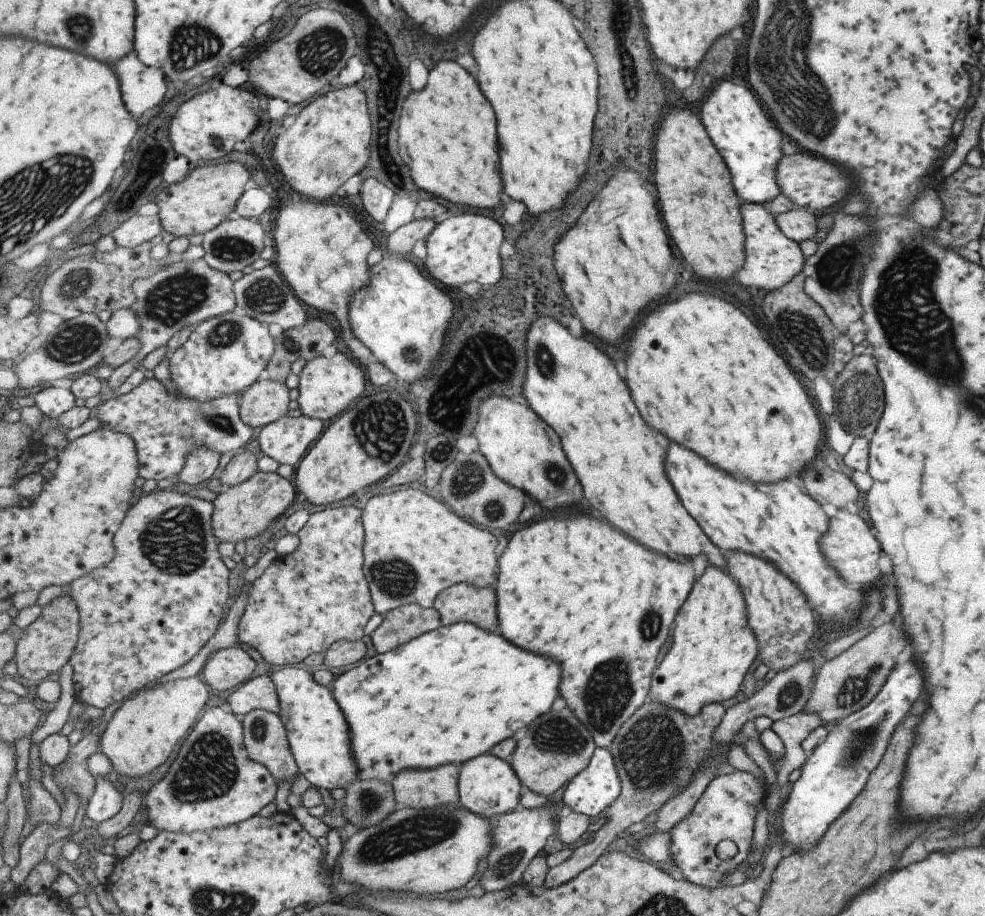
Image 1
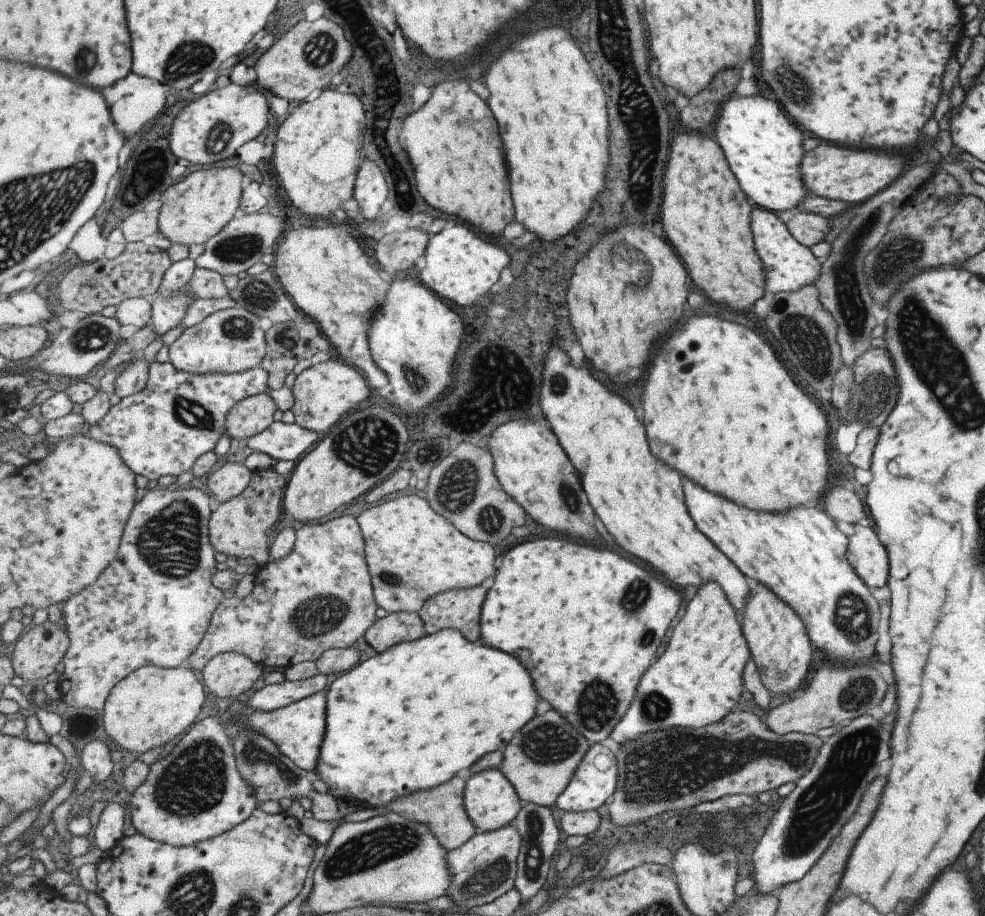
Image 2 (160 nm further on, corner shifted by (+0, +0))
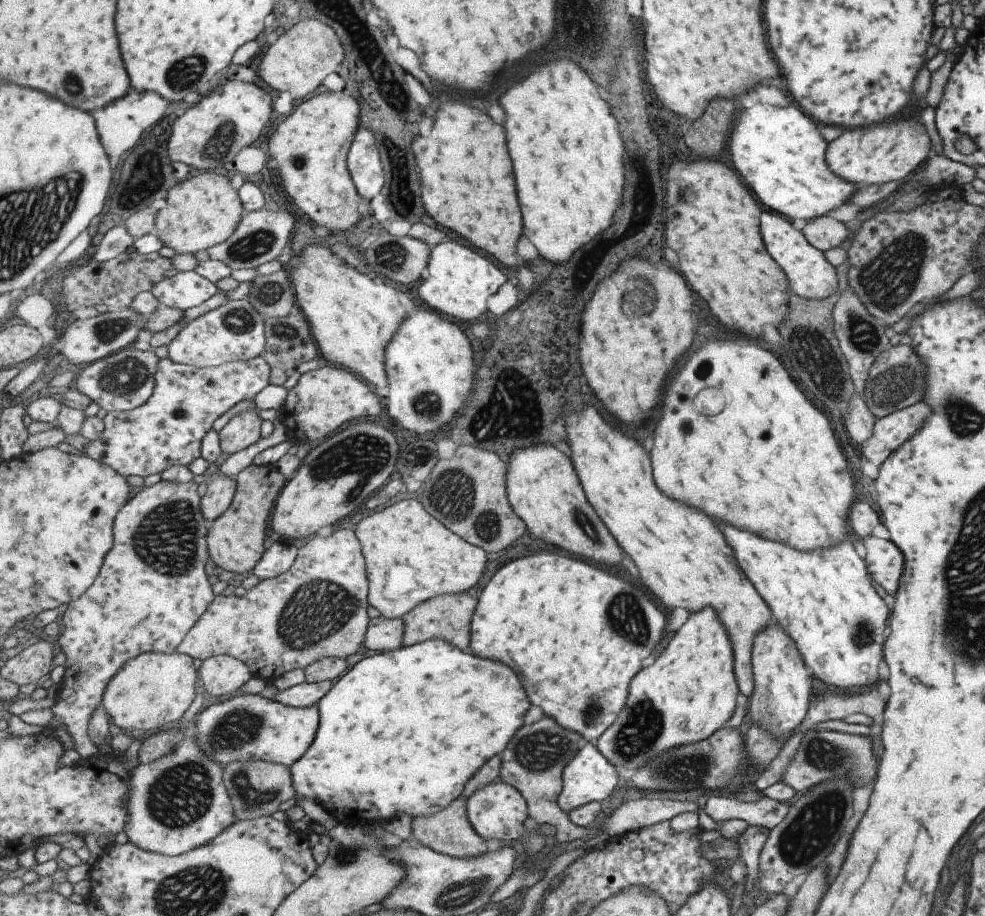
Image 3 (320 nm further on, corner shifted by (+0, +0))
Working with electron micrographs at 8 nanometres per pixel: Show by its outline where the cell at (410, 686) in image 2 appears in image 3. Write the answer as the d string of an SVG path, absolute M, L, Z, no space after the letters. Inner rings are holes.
M434 638L412 647L402 647L399 650L387 651L360 660L336 681L329 694L320 700L317 706L320 708L320 727L316 739L311 748L289 767L296 788L296 797L312 800L323 806L340 824L357 825L366 829L399 818L401 814L408 814L413 819L436 815L459 799L464 794L468 782L484 767L484 764L495 754L501 755L509 746L513 736L525 724L525 714L531 708L531 702L525 694L521 680L509 666L477 658L471 653L465 654L463 649Z

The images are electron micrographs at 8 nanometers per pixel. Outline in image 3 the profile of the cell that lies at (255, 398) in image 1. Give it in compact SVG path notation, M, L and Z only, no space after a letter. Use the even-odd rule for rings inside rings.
M255 406L253 411L237 414L219 431L224 457L241 452L261 440L263 421L259 418L258 411L259 408Z

